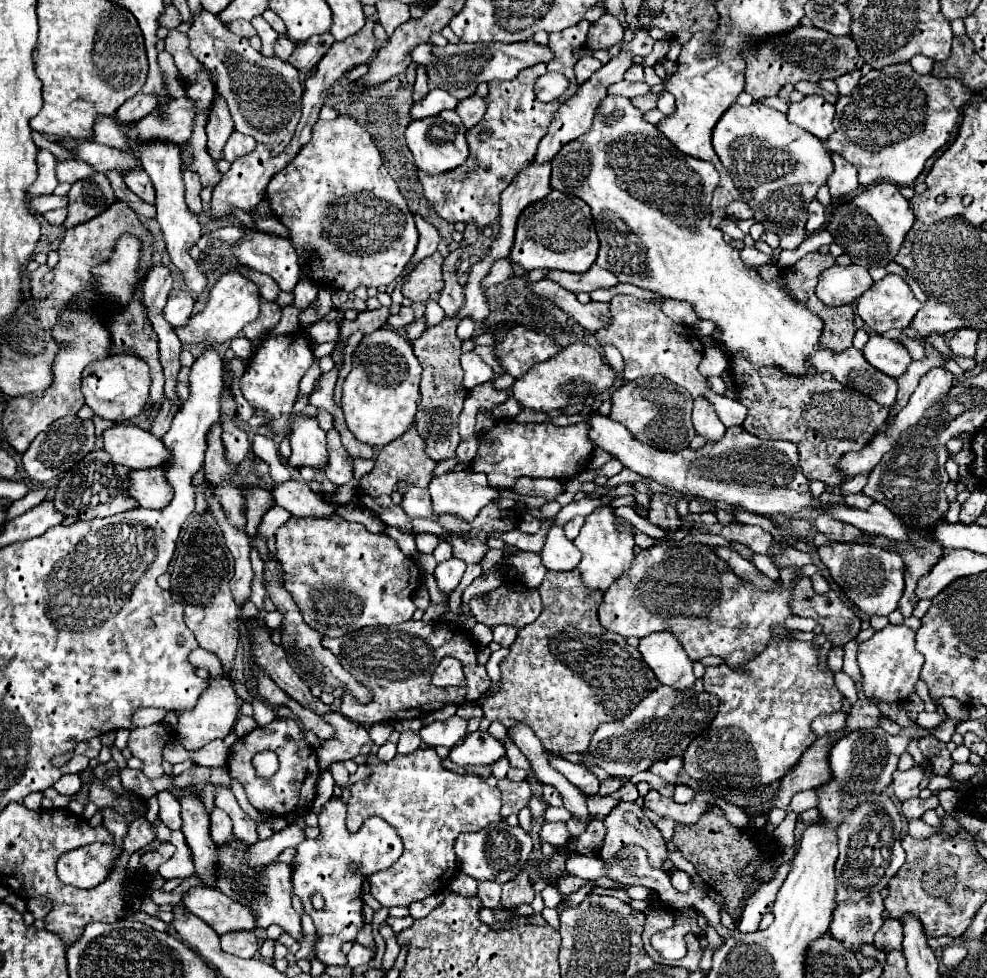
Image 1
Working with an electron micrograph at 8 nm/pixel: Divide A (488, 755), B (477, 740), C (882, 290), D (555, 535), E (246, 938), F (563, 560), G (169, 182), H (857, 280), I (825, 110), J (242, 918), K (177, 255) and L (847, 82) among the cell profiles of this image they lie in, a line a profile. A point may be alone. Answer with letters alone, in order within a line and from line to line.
A B
C
D F
E
G K
H
I
J
L

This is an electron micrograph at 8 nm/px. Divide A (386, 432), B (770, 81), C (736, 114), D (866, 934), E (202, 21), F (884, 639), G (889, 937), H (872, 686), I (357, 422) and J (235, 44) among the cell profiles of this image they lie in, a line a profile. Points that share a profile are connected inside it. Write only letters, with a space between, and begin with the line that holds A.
A I
B
C
D
E J
F H
G

